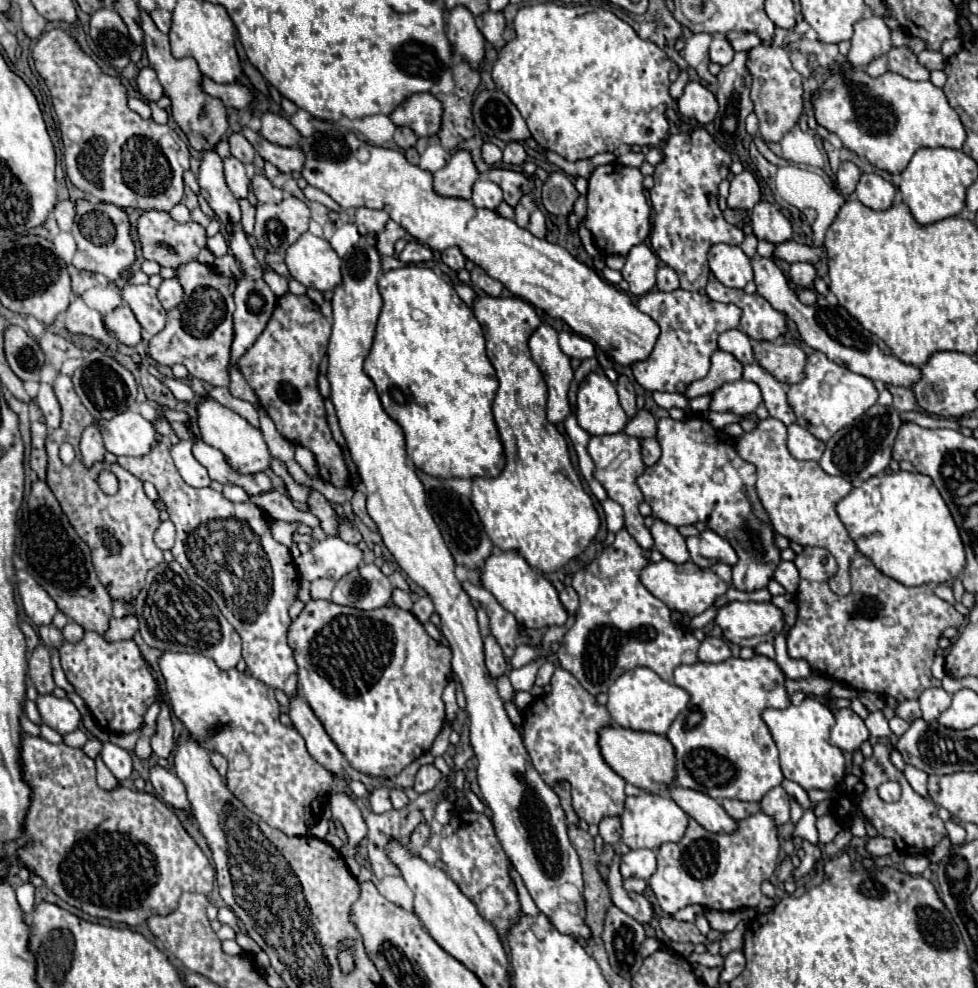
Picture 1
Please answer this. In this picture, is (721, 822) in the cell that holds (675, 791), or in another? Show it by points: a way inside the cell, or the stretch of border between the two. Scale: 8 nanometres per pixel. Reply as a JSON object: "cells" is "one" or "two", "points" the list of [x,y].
{"cells":"one","points":[[697,802]]}

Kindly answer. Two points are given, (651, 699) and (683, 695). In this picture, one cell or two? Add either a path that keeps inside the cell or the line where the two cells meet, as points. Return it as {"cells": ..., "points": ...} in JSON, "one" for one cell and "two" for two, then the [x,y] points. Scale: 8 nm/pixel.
{"cells":"one","points":[[660,696]]}

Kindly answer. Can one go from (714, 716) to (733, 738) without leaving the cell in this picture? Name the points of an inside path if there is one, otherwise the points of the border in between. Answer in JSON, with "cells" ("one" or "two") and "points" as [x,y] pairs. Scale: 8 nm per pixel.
{"cells":"one","points":[[714,735]]}

